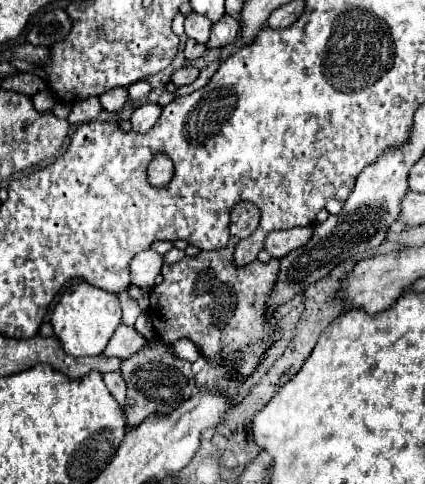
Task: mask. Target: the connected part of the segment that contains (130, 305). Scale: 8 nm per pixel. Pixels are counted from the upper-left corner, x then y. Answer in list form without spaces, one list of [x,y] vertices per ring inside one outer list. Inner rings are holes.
[[[129,286],[123,288],[123,292],[117,292],[117,298],[123,308],[123,324],[133,326],[139,316],[137,316],[137,302],[129,296]]]

